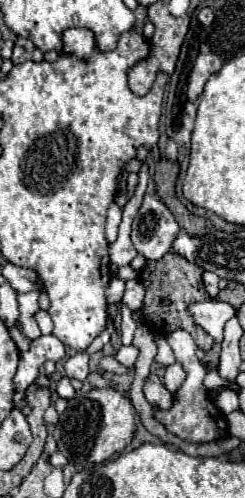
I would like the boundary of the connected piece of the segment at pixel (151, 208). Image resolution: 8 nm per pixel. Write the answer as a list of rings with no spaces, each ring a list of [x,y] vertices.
[[[145,194],[143,204],[133,220],[131,242],[147,260],[159,260],[171,250],[171,242],[179,234],[179,224],[157,194]]]

